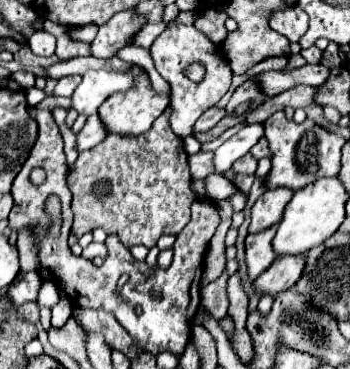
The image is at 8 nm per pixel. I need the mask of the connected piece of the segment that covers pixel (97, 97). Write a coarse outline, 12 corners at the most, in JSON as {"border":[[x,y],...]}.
{"border":[[86,71],[72,109],[92,115],[110,95],[132,87],[128,71]]}

